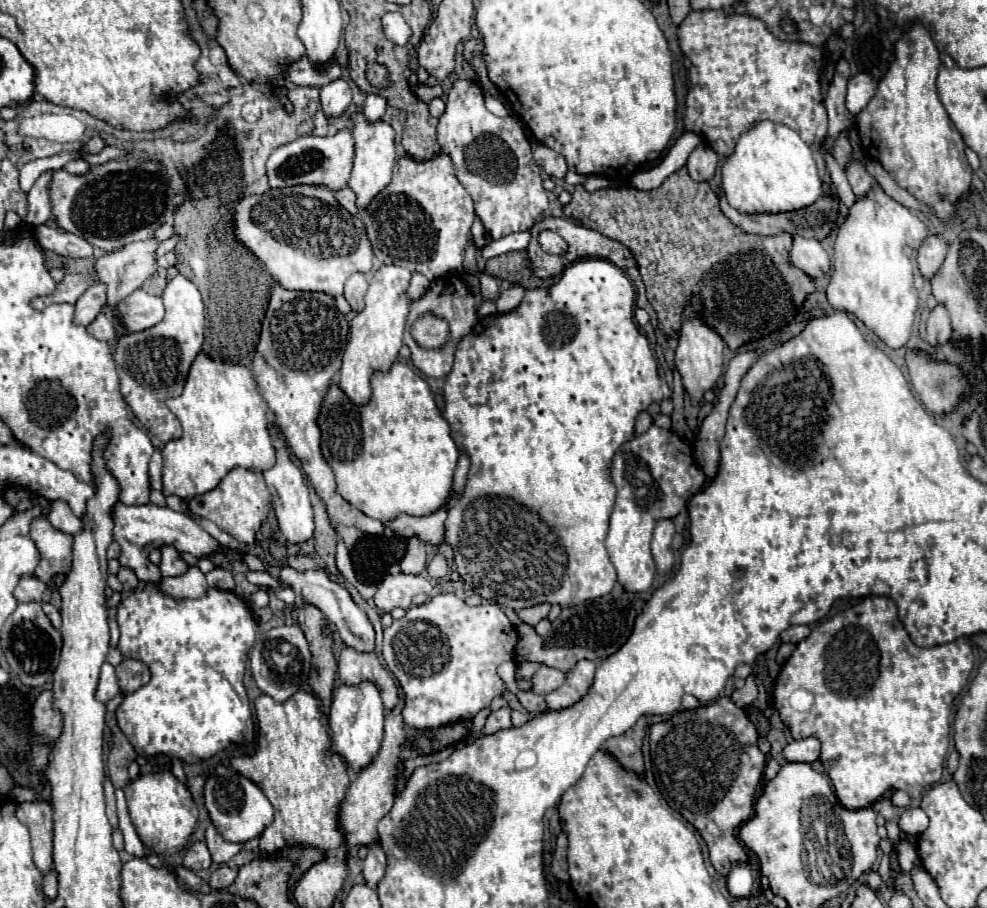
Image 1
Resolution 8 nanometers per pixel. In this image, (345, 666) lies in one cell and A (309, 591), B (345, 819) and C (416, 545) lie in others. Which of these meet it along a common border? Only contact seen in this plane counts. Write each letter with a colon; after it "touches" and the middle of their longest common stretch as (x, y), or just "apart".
A: touches (357, 649)
B: touches (398, 696)
C: apart

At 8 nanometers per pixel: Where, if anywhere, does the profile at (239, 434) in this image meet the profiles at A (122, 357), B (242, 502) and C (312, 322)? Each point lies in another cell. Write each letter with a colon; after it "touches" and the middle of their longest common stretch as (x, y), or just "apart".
A: touches (176, 396)
B: touches (223, 476)
C: touches (259, 389)

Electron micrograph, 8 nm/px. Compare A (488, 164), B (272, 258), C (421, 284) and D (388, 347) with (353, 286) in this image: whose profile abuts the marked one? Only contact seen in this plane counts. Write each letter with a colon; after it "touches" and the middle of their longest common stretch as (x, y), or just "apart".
A: apart
B: touches (350, 276)
C: apart
D: touches (364, 294)

